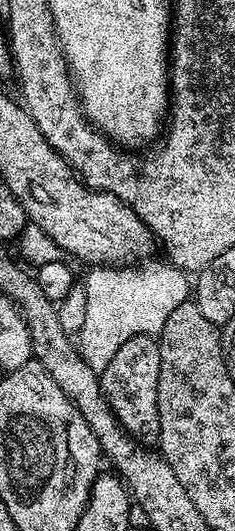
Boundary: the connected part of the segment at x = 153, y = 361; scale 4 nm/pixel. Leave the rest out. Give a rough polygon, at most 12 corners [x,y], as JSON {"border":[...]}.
{"border":[[132,336],[100,372],[104,396],[138,442],[160,432],[157,337]]}

